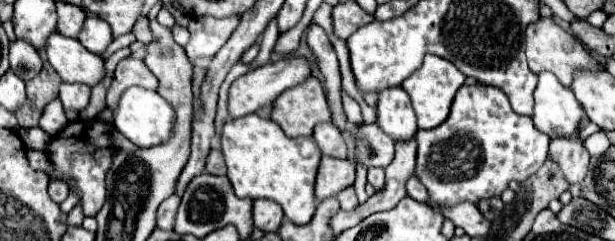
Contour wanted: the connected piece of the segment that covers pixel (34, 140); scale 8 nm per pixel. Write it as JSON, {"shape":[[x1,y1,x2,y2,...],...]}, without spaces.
{"shape":[[35,127,35,129,31,129,31,131,29,131,29,137,25,139,25,145,35,147,37,151,45,151,49,141,51,141,51,135,49,135,49,133,45,133,41,127]]}

